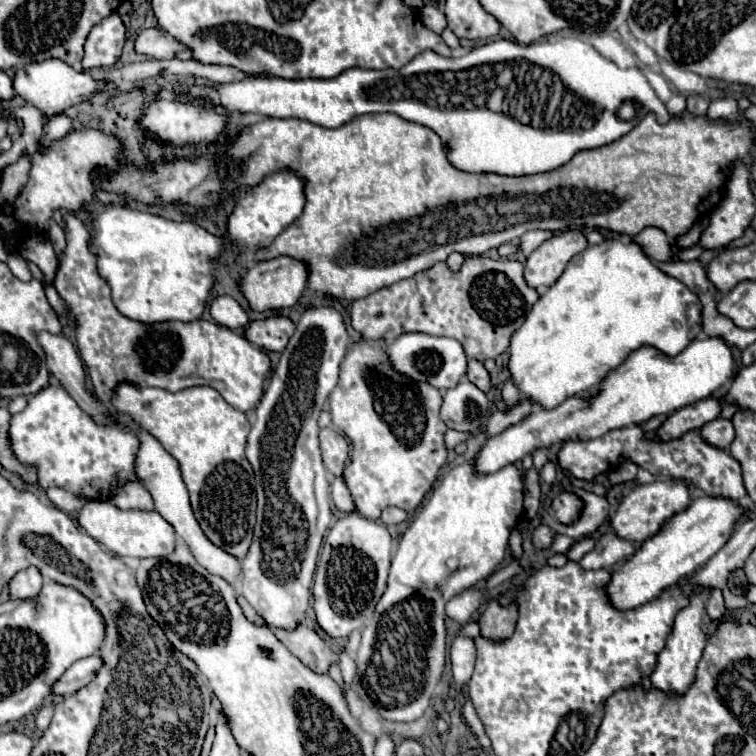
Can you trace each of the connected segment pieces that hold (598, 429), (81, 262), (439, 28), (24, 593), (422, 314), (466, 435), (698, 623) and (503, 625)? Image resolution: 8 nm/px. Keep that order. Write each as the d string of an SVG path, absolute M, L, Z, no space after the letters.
M723 338L693 340L673 358L653 346L641 346L617 370L605 376L601 382L601 396L593 396L593 400L569 398L553 410L537 408L537 412L533 410L523 422L489 438L489 444L485 444L475 458L477 472L497 472L507 464L515 464L525 454L531 454L535 448L547 448L569 440L569 436L603 436L613 428L641 424L659 414L671 414L697 400L709 398L733 378L733 368L733 354Z
M63 214L67 248L61 254L53 286L65 300L75 322L77 350L87 366L95 394L109 404L121 382L135 386L155 386L179 392L191 386L215 388L227 404L247 412L253 410L263 394L263 380L271 368L267 354L251 346L237 332L207 320L195 322L155 322L143 324L123 316L111 300L111 288L97 276L93 254L89 252L89 230L73 214Z
M423 6L419 16L421 16L421 22L425 24L425 28L429 28L429 30L433 30L437 34L441 34L447 28L445 14L437 6Z
M29 566L11 578L9 590L13 598L35 598L41 590L41 584L43 584L43 578L39 570L35 566Z
M465 256L461 270L453 272L445 262L417 272L413 278L399 280L351 306L351 324L369 340L383 338L391 344L405 332L425 332L431 336L449 336L463 344L465 354L479 362L507 352L511 336L521 328L525 314L537 302L539 294L527 286L523 264L501 258Z
M447 430L447 432L445 432L445 446L447 446L447 450L449 450L449 452L453 452L453 448L455 448L459 442L467 442L471 436L473 436L473 432Z
M693 594L689 600L691 600L689 606L677 614L673 632L671 632L671 636L669 636L669 640L667 640L667 644L665 644L663 652L659 654L659 660L657 660L657 684L653 684L653 686L665 694L671 694L671 696L683 696L693 686L697 664L699 664L703 648L705 648L703 596Z
M493 598L481 616L481 634L485 638L493 638L493 640L509 638L515 630L517 616L519 614L517 614L515 600L511 600L507 606L503 606L503 604L499 604L497 598Z

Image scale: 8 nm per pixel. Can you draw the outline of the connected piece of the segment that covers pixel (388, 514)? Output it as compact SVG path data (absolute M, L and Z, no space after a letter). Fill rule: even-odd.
M389 506L389 508L385 508L385 512L381 514L381 520L383 520L383 524L401 524L401 522L407 520L407 512L403 512L403 510L397 508L397 506Z

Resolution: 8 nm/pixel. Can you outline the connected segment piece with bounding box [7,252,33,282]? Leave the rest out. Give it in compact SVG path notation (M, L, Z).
M13 252L13 254L9 254L9 260L7 260L7 264L9 264L9 268L11 268L11 272L19 278L19 280L23 280L23 282L29 282L33 276L31 276L31 272L29 272L29 266L27 266L27 262L17 254L17 252Z

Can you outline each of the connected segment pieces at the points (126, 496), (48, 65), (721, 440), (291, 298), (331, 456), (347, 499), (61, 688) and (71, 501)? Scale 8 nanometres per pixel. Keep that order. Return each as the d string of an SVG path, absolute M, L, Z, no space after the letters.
M141 482L125 484L125 488L117 490L117 496L113 496L111 502L117 504L117 508L145 508L145 510L155 508L149 490Z
M43 60L43 62L35 62L35 64L27 64L25 68L19 68L15 74L15 90L21 98L25 98L27 102L31 102L33 106L37 106L39 110L43 110L49 116L57 116L61 114L65 108L79 104L83 100L89 100L97 88L103 88L105 84L101 80L93 80L87 72L77 72L73 70L69 64L65 64L63 60Z
M717 418L717 420L711 420L709 424L705 424L701 428L701 434L705 436L705 440L709 440L709 444L727 450L735 438L735 428L733 428L731 420Z
M277 256L273 260L263 260L263 262L255 264L247 272L247 276L241 280L241 290L243 290L245 298L249 300L251 308L257 312L287 308L287 306L297 304L297 300L307 290L307 276L309 276L309 270L303 260L297 260L291 256Z
M323 428L319 432L319 442L321 442L321 452L323 452L323 464L327 466L329 472L333 472L335 476L341 476L343 464L349 454L347 440L333 428Z
M335 478L331 484L331 492L333 492L333 502L341 512L355 512L355 504L351 498L349 488L345 486L343 478Z
M87 656L87 658L81 658L77 660L67 672L65 676L61 676L61 680L57 680L57 684L53 686L53 694L61 694L61 696L71 696L75 694L79 688L87 686L97 670L103 666L103 660L101 656Z
M52 487L47 489L46 493L54 506L61 512L65 512L65 514L75 514L77 508L81 508L81 504L87 502L87 500L81 500L79 496L67 494L67 491L63 488Z

